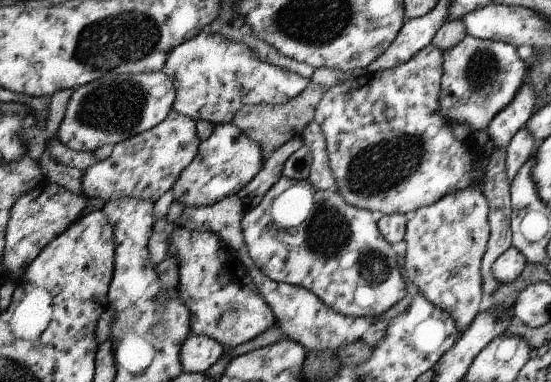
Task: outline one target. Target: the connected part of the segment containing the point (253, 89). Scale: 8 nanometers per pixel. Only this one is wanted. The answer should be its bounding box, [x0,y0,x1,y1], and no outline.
[163,30,311,125]

